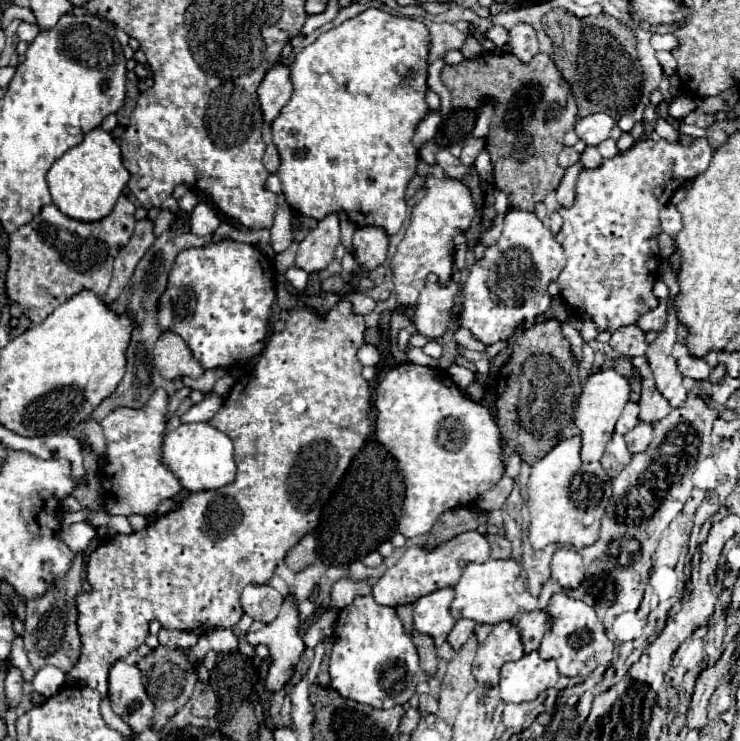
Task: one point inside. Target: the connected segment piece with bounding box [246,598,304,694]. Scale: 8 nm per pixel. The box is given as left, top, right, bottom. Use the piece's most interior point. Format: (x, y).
(282, 638)

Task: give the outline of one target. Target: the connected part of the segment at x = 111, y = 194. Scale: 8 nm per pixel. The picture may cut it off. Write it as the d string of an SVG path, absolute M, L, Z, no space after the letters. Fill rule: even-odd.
M94 128L78 146L68 150L50 166L46 180L54 204L64 214L82 222L96 222L112 212L116 198L122 194L126 182L130 180L130 172L122 164L120 146L110 136L110 132Z

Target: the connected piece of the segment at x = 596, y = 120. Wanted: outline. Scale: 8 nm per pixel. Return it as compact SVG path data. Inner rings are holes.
M596 112L586 118L580 118L574 130L580 136L580 140L586 142L586 146L598 146L606 138L610 138L610 130L614 128L614 124L616 122L608 114Z

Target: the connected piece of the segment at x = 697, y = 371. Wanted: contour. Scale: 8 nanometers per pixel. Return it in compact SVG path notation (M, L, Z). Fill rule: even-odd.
M682 356L678 360L678 370L682 376L694 378L694 380L708 380L710 376L710 366L702 358L692 358L692 356Z

